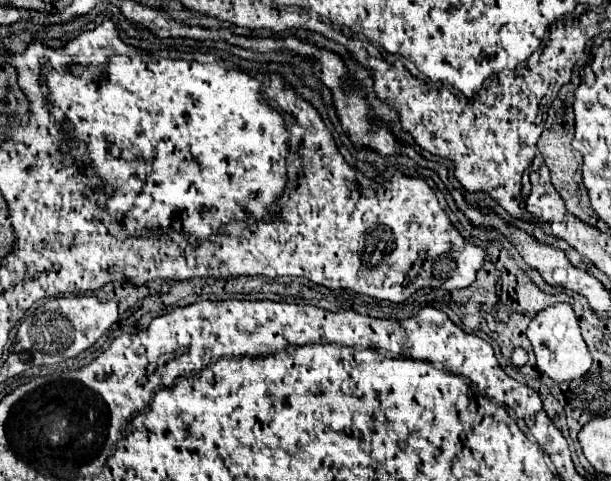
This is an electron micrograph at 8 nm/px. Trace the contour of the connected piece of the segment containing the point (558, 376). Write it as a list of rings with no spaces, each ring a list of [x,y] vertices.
[[[555,302],[555,304],[547,306],[545,310],[537,312],[537,316],[531,320],[531,324],[527,328],[527,338],[531,340],[539,370],[545,372],[555,382],[575,380],[575,378],[583,376],[591,366],[591,356],[589,356],[587,344],[581,336],[577,316],[569,302]]]

